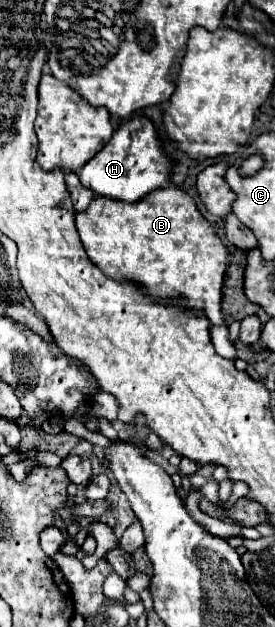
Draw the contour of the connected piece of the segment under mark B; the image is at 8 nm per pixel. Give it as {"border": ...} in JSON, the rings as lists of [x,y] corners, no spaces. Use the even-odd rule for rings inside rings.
{"border":[[[168,185],[148,193],[134,203],[96,195],[88,209],[76,213],[76,227],[88,257],[98,263],[110,277],[126,277],[138,281],[154,297],[162,299],[182,295],[186,299],[186,307],[206,313],[214,325],[226,325],[222,315],[222,287],[226,269],[230,265],[230,251],[216,235],[214,227],[202,217],[196,201],[186,191],[178,189],[176,185]]]}

